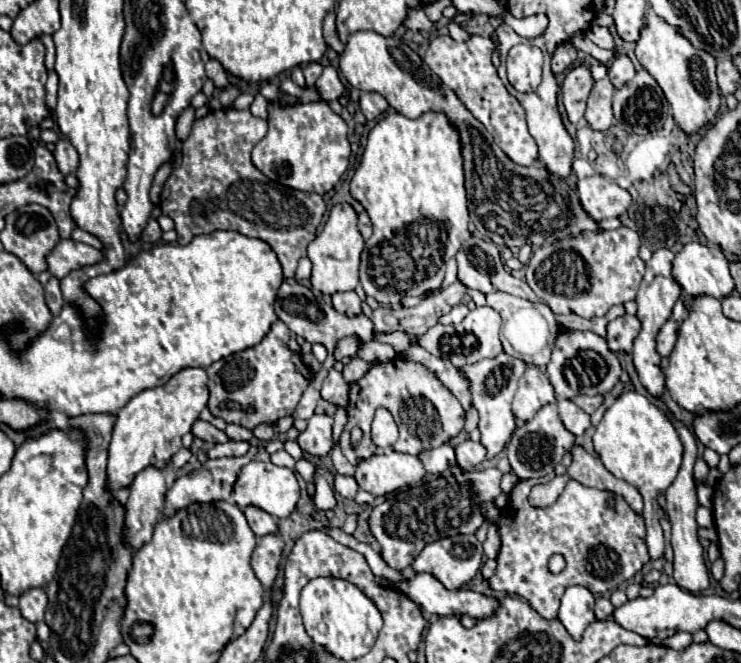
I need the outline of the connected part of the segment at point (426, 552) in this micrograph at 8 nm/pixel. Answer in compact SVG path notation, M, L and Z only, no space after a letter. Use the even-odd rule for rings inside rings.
M454 535L454 537L444 537L438 539L430 545L426 545L422 549L422 553L416 557L416 561L412 563L412 571L420 573L420 571L428 571L432 573L446 589L460 589L462 585L470 583L474 579L474 575L478 573L478 569L482 567L482 543L474 537L474 535Z

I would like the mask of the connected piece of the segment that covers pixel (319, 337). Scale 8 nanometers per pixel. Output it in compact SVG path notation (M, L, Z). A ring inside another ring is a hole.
M284 283L280 287L280 293L278 293L278 299L274 303L274 311L278 315L278 319L282 323L288 325L288 329L300 337L304 337L306 341L310 343L322 343L322 345L336 345L342 337L348 337L348 335L358 335L362 341L380 341L380 343L388 343L396 349L396 353L400 351L406 351L408 345L410 345L410 337L406 333L390 333L390 335L374 335L372 331L372 321L360 313L360 315L354 315L354 317L346 317L346 315L340 315L330 303L326 303L322 299L320 293L314 293L312 289L304 287L304 285L288 285Z

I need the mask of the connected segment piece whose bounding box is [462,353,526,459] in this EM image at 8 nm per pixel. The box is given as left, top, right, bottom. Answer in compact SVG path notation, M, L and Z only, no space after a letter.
M500 353L492 359L482 359L478 363L472 363L468 367L462 367L464 375L468 377L468 381L472 383L472 395L474 395L474 407L480 413L480 423L478 429L482 433L482 445L488 451L488 459L494 459L496 455L500 455L506 447L506 443L510 441L516 423L514 423L514 413L510 409L512 397L516 393L516 383L522 377L526 369L526 363L520 363L520 359L512 359L506 353Z

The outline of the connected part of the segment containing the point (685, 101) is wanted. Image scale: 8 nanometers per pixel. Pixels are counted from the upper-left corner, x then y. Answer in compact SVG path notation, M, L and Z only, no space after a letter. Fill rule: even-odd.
M650 11L644 19L644 27L640 39L636 43L636 57L640 65L656 79L662 87L674 119L686 133L696 133L702 125L712 121L720 107L720 89L716 85L716 59L706 51L700 51L676 31L676 27L664 23L654 11Z

